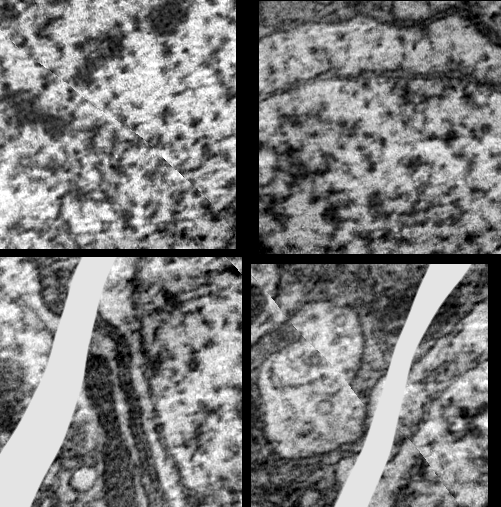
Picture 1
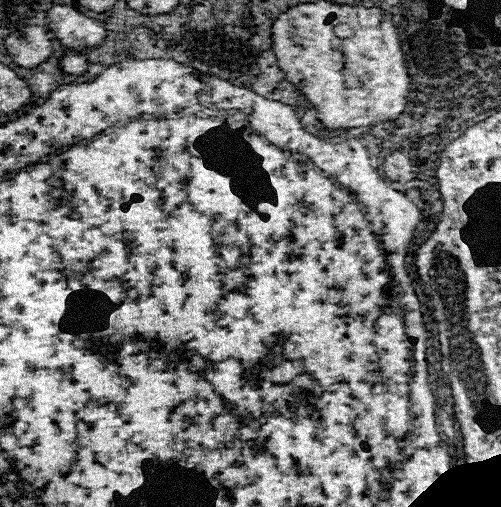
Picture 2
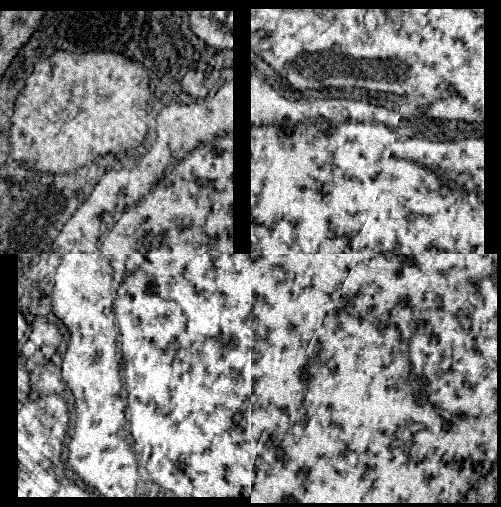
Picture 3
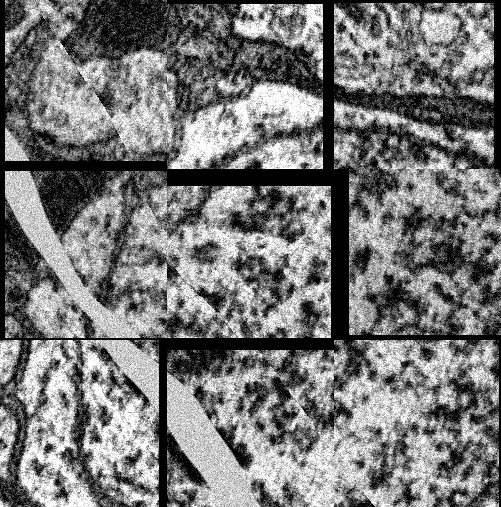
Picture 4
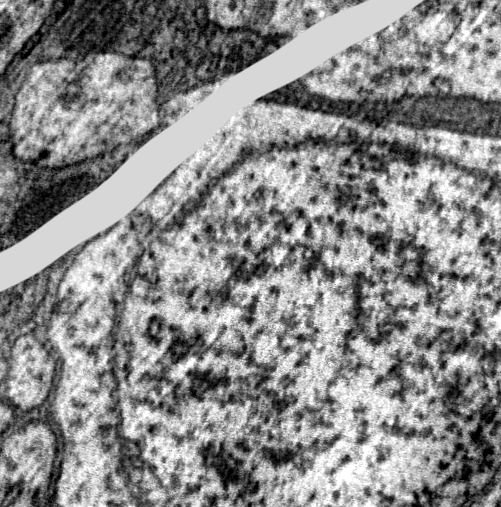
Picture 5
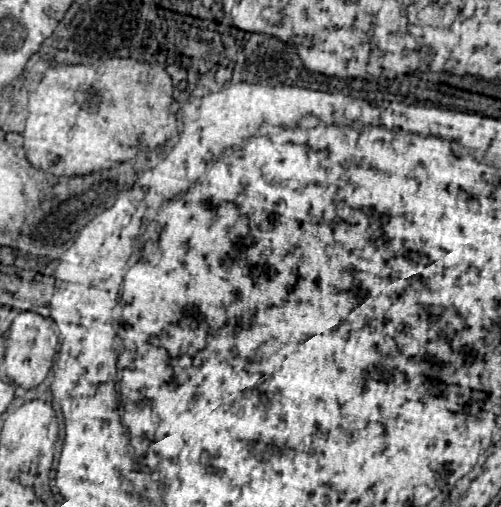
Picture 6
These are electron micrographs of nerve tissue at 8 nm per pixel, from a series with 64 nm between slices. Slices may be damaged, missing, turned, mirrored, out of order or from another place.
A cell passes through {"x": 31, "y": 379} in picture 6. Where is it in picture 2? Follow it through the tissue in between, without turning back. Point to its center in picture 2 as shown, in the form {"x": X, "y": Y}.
{"x": 76, "y": 64}

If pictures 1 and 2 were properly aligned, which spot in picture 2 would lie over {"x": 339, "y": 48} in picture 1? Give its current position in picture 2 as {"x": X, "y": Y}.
{"x": 96, "y": 100}

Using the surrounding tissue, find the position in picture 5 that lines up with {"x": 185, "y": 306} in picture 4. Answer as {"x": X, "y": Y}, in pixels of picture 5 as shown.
{"x": 198, "y": 330}

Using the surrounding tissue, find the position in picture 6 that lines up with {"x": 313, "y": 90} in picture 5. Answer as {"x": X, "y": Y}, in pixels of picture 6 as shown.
{"x": 314, "y": 70}

